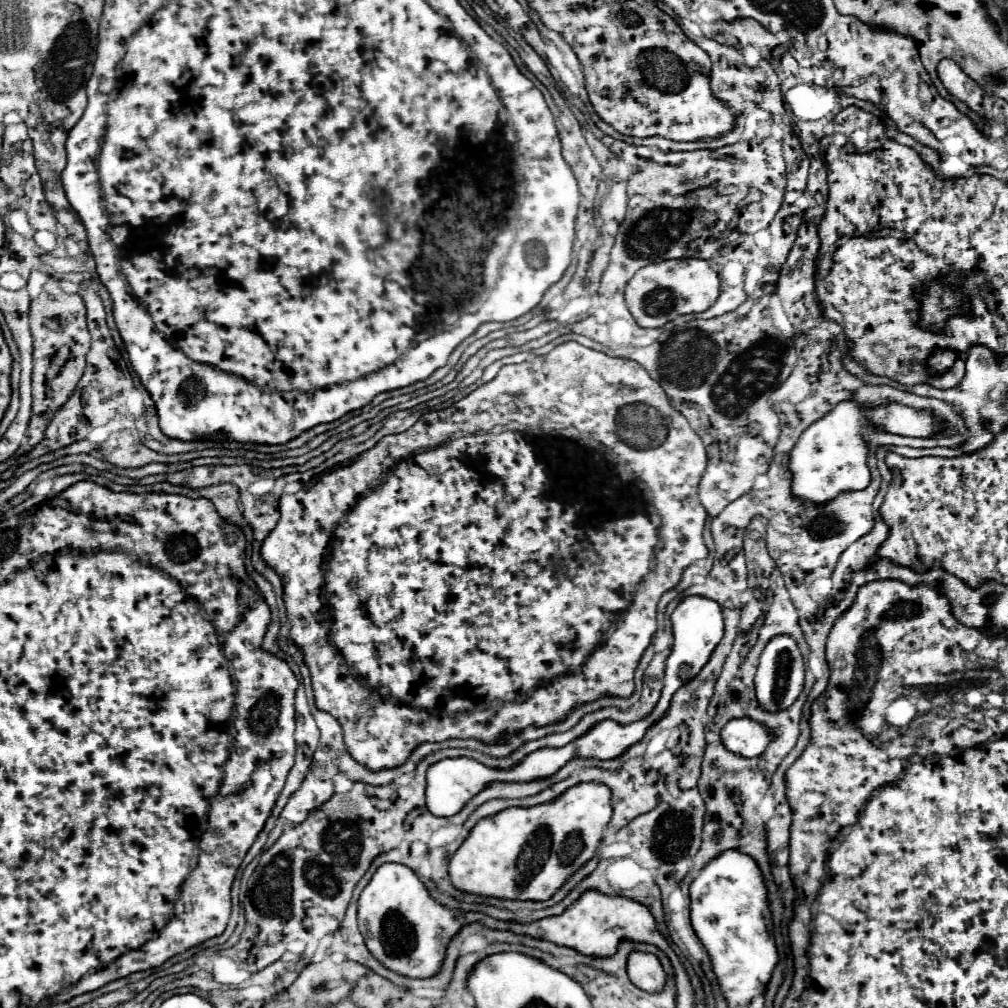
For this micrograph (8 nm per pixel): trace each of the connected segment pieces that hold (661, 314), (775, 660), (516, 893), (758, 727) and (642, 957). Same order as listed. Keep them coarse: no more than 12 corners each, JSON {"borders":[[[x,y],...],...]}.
{"borders":[[[708,260],[640,268],[626,306],[642,328],[704,312],[720,294]],[[788,634],[760,654],[756,696],[766,712],[794,704],[804,658]],[[612,792],[480,818],[450,858],[458,890],[548,900],[594,856]],[[754,718],[730,720],[724,746],[757,757],[774,740],[774,730]],[[630,952],[630,982],[644,992],[666,986],[654,954]]]}

